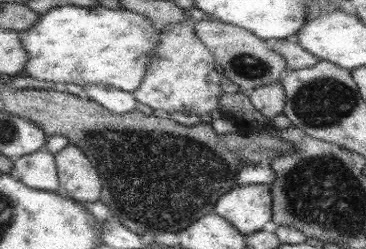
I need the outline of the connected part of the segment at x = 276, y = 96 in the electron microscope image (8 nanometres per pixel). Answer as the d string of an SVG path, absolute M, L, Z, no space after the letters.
M281 79L252 89L248 99L255 111L267 121L282 114L285 103Z

